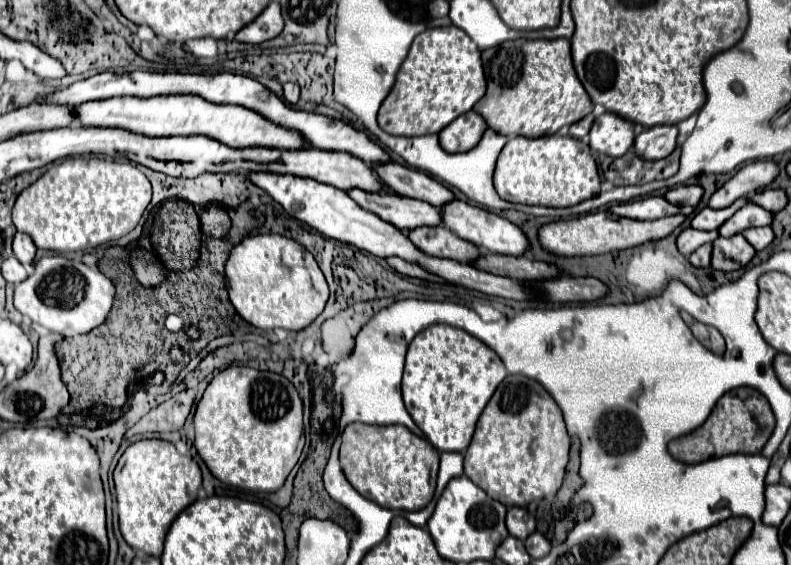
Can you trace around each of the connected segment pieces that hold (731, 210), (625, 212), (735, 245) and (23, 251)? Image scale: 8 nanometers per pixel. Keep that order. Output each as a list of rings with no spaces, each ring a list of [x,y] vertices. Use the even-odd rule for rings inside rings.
[[[740,197],[736,203],[732,203],[726,209],[702,209],[694,219],[692,219],[692,227],[694,229],[704,229],[704,231],[712,231],[712,229],[720,229],[720,225],[724,221],[728,221],[740,207],[744,207],[748,203],[746,197]]]
[[[652,195],[652,197],[644,197],[644,199],[636,199],[630,203],[618,203],[614,207],[610,207],[610,211],[618,217],[628,217],[628,219],[660,219],[666,215],[690,215],[694,211],[694,207],[678,207],[668,203],[664,197],[660,195]]]
[[[734,235],[730,239],[718,237],[714,241],[712,267],[718,271],[736,271],[740,267],[746,267],[754,255],[754,247],[742,235]]]
[[[16,233],[12,247],[14,247],[14,257],[16,257],[22,265],[28,267],[28,265],[34,263],[36,245],[34,245],[34,241],[32,241],[30,235],[26,235],[26,233]]]

